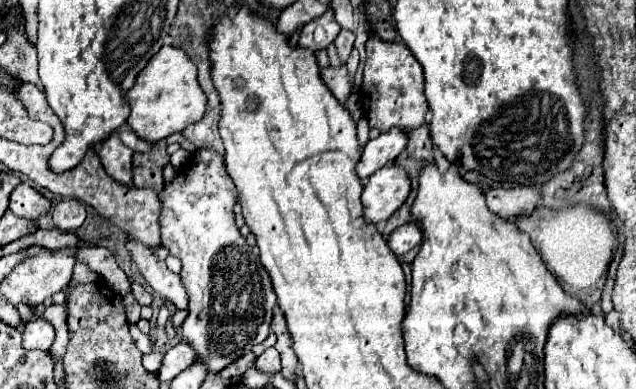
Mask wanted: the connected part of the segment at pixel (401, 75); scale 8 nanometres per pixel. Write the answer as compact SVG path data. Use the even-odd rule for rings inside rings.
M374 32L370 34L366 42L362 100L370 128L378 128L380 132L388 132L394 126L402 130L414 130L424 122L428 102L424 96L422 66L402 42L384 42Z

